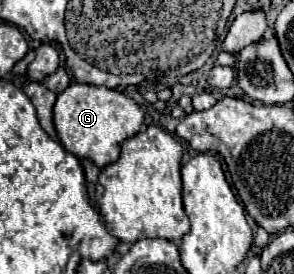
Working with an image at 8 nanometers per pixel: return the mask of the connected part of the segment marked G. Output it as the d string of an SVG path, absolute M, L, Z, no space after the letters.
M70 83L54 103L54 127L62 145L78 159L92 159L98 167L106 167L118 159L122 141L138 133L142 121L144 113L130 97L106 87Z

